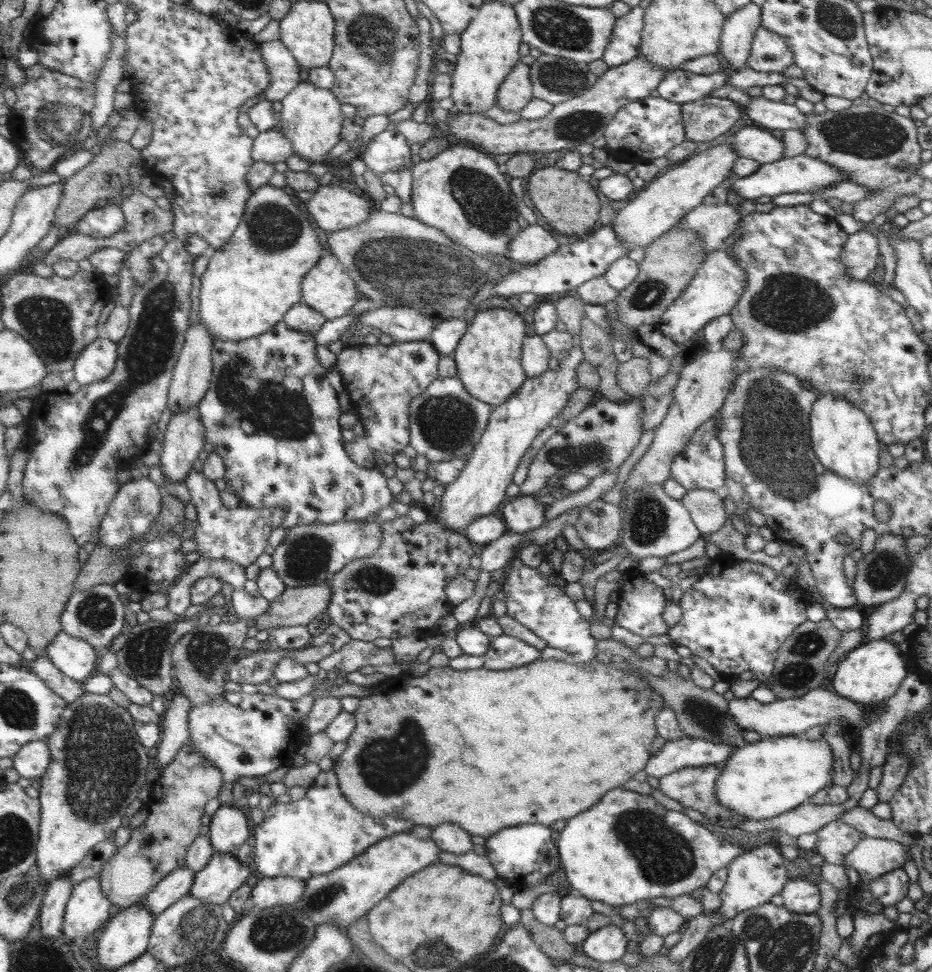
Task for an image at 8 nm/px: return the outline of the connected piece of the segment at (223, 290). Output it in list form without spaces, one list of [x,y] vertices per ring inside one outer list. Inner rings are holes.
[[[269,184],[252,191],[229,242],[209,251],[208,268],[200,277],[199,322],[204,324],[212,341],[258,338],[259,334],[282,321],[292,305],[303,302],[302,279],[318,263],[322,249],[319,236],[312,228],[311,216],[294,204],[289,194]]]

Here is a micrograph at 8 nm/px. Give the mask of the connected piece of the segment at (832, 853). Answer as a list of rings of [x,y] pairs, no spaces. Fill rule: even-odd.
[[[842,819],[834,820],[817,830],[818,842],[814,854],[823,856],[826,863],[843,865],[844,856],[860,842],[860,833]]]

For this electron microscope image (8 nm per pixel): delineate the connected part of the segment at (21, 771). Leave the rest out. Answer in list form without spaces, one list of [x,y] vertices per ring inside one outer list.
[[[34,740],[24,744],[24,747],[12,757],[13,769],[22,778],[39,778],[46,772],[50,757],[50,751],[44,740]]]

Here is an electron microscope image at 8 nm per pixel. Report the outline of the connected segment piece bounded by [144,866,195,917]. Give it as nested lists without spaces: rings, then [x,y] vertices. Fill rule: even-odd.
[[[185,866],[169,872],[145,896],[146,908],[152,916],[158,916],[166,908],[178,902],[184,895],[188,895],[194,883],[194,872]]]

